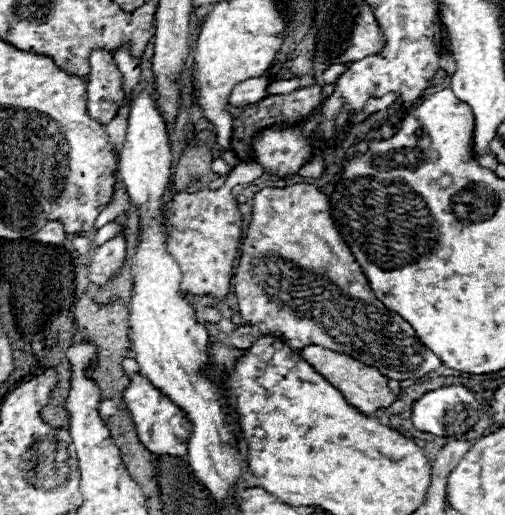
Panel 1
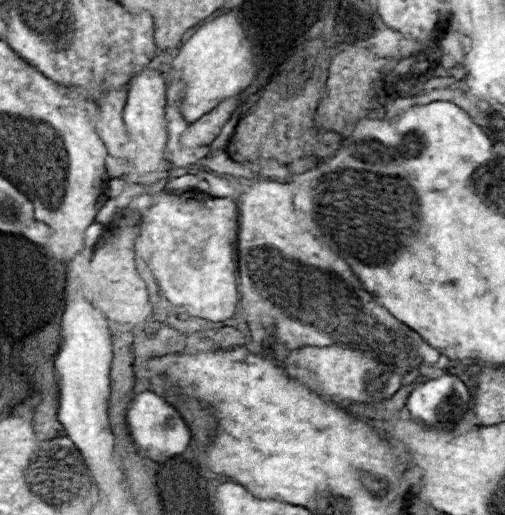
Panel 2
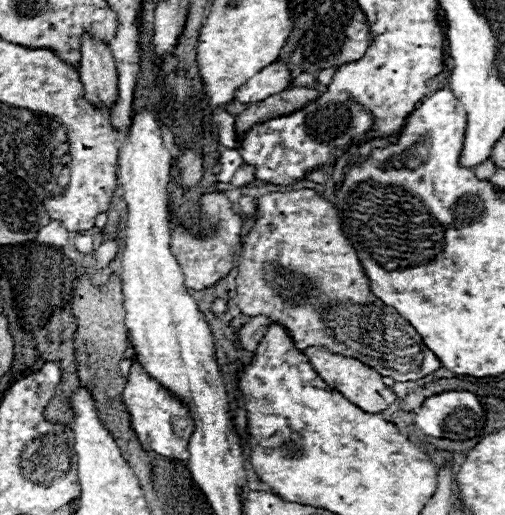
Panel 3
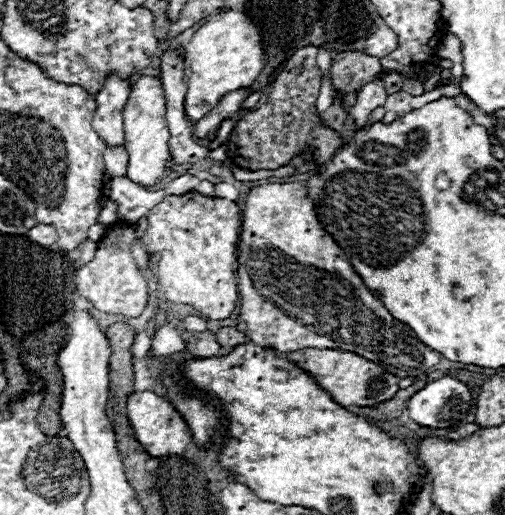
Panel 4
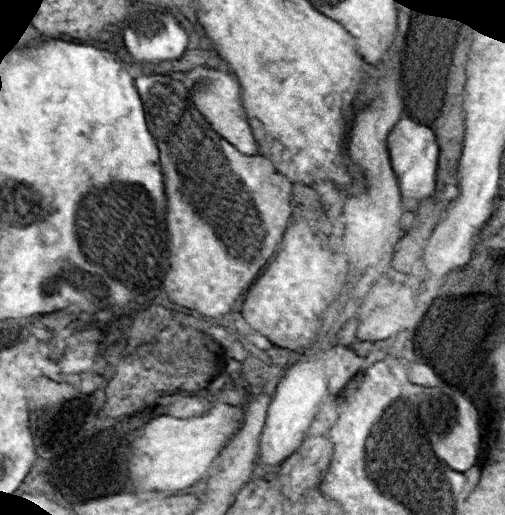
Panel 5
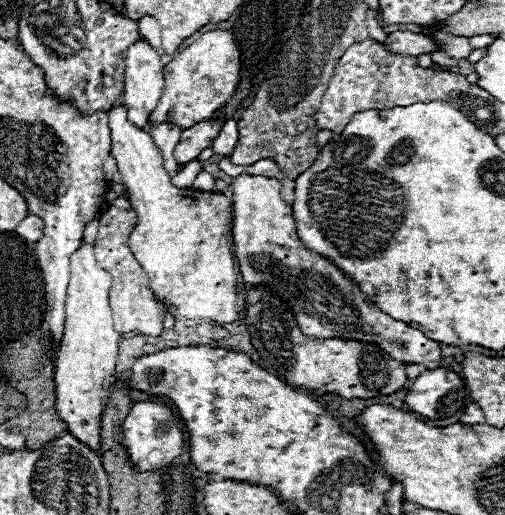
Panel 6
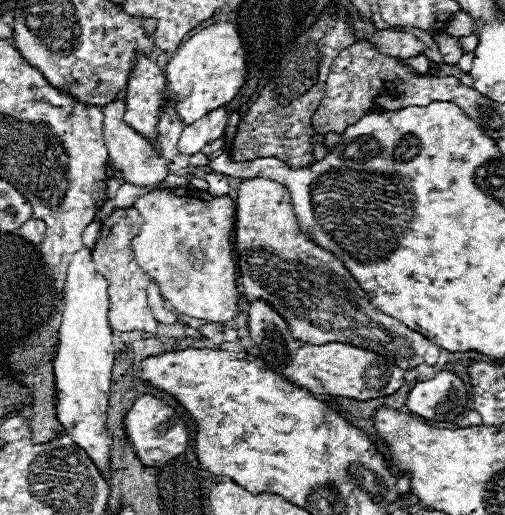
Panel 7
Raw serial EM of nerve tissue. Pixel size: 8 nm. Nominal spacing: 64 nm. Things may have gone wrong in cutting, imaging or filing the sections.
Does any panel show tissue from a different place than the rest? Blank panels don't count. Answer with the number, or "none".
none

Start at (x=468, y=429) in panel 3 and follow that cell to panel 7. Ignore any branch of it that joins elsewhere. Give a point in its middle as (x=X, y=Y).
(x=444, y=398)

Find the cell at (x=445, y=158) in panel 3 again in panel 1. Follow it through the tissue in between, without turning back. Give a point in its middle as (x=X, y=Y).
(x=486, y=282)

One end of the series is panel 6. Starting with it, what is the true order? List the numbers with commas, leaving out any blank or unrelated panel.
6, 7, 2, 4, 5, 1, 3

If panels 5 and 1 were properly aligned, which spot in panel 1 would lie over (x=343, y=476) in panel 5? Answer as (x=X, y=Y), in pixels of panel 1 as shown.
(x=70, y=107)

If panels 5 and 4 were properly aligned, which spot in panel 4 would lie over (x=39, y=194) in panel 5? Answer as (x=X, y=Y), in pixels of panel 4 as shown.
(x=471, y=214)

